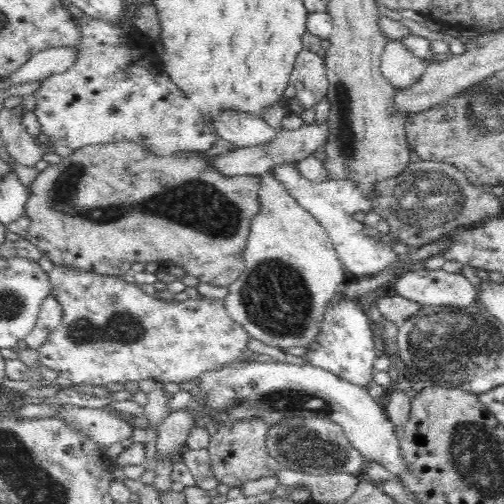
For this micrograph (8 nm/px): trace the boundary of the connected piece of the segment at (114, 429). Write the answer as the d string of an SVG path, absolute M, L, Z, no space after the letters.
M66 405L52 418L64 419L74 429L84 431L104 452L110 444L132 437L133 427L122 418L114 417L110 408L96 409Z

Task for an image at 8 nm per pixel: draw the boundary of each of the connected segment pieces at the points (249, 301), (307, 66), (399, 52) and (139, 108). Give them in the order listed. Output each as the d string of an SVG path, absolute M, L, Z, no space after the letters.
M271 171L262 174L262 176L258 176L258 179L260 179L260 190L258 190L260 210L258 210L258 212L254 214L254 218L252 218L251 231L245 246L245 272L233 284L230 284L228 295L223 299L225 301L225 308L230 318L238 323L238 325L242 326L242 329L246 330L246 333L248 333L251 338L265 345L280 349L294 347L304 347L308 349L317 340L321 323L323 322L324 315L331 301L337 296L339 291L345 288L344 268L329 234L311 215L311 212L308 212L303 206L300 206L296 202L296 199L285 189L285 186L274 178Z
M302 49L290 73L289 84L295 86L295 98L302 108L316 106L320 100L324 100L329 89L325 59Z
M389 40L381 57L381 73L397 90L410 88L426 72L427 64L399 41Z
M84 15L75 19L81 37L75 44L78 62L63 73L54 74L41 82L34 93L36 106L34 113L41 124L41 132L48 136L53 146L68 146L73 151L92 144L114 144L135 142L141 144L147 152L158 156L168 156L174 152L203 153L219 139L214 123L201 116L189 103L184 93L170 80L167 74L158 74L161 56L152 54L152 60L143 51L133 51L130 44L122 43L122 19L110 23Z

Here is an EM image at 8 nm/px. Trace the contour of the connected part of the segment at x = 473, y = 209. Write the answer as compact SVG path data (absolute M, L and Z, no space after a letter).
M421 160L407 164L402 174L376 182L373 211L389 224L389 232L408 248L418 249L454 233L458 227L479 224L503 209L503 199L472 184L453 164Z

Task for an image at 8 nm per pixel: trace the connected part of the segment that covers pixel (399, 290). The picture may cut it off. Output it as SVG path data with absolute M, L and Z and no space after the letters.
M425 268L400 276L394 294L424 306L457 308L474 306L477 296L474 286L462 274Z

